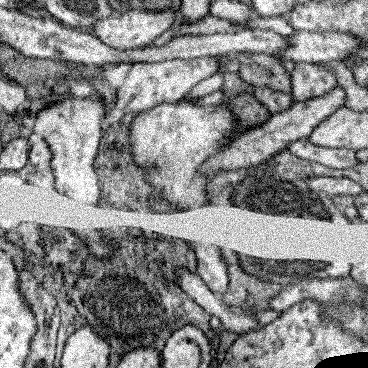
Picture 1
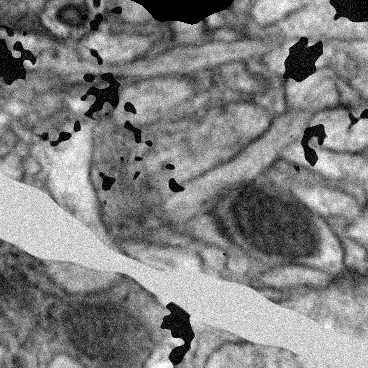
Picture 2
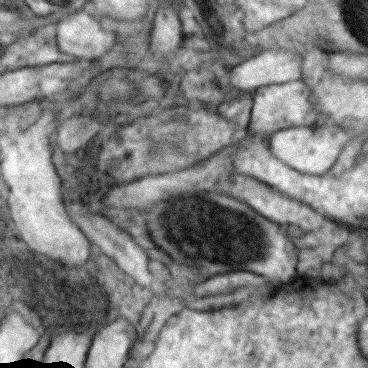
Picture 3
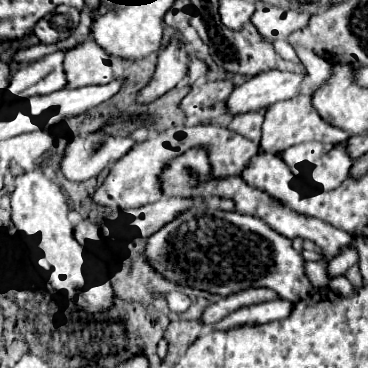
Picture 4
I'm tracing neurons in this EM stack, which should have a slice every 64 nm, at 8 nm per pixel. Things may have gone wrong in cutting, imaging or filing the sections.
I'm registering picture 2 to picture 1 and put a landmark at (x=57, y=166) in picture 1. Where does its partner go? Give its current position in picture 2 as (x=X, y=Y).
(x=56, y=176)

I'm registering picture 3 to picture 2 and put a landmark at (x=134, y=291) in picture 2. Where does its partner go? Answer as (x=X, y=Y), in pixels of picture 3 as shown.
(x=95, y=254)

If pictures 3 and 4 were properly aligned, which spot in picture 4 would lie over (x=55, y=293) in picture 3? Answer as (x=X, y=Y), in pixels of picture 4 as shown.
(x=74, y=319)

